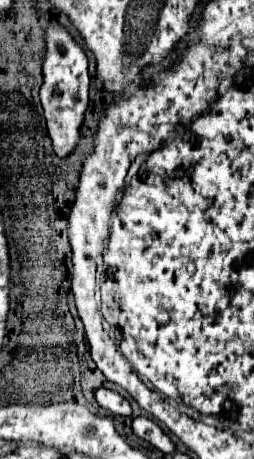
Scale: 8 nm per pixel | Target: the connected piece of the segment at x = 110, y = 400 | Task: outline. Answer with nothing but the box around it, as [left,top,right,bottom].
[95,387,131,417]

